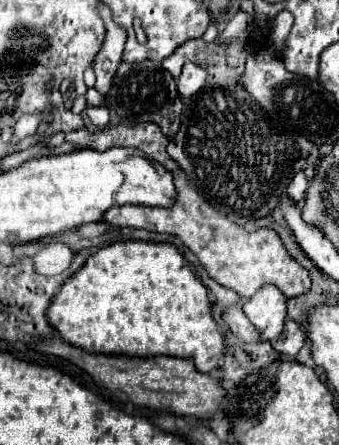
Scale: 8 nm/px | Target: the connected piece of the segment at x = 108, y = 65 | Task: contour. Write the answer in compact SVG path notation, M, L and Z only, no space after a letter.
M111 22L107 24L107 38L105 38L105 44L101 46L101 52L97 54L97 60L93 64L93 70L97 74L97 82L95 82L95 88L107 98L109 96L109 90L111 90L111 84L113 84L113 78L115 78L115 72L121 64L121 54L123 54L123 48L125 48L125 42L127 42L127 32L123 26Z

